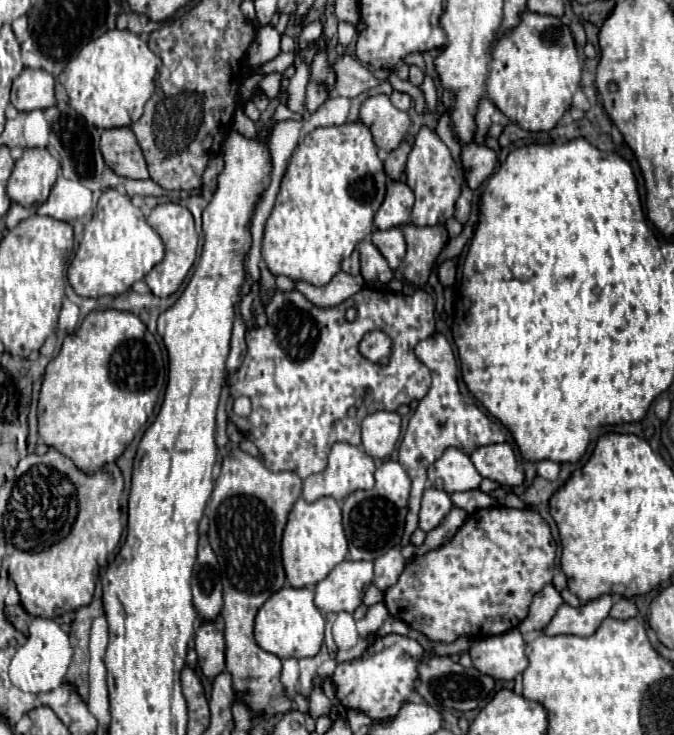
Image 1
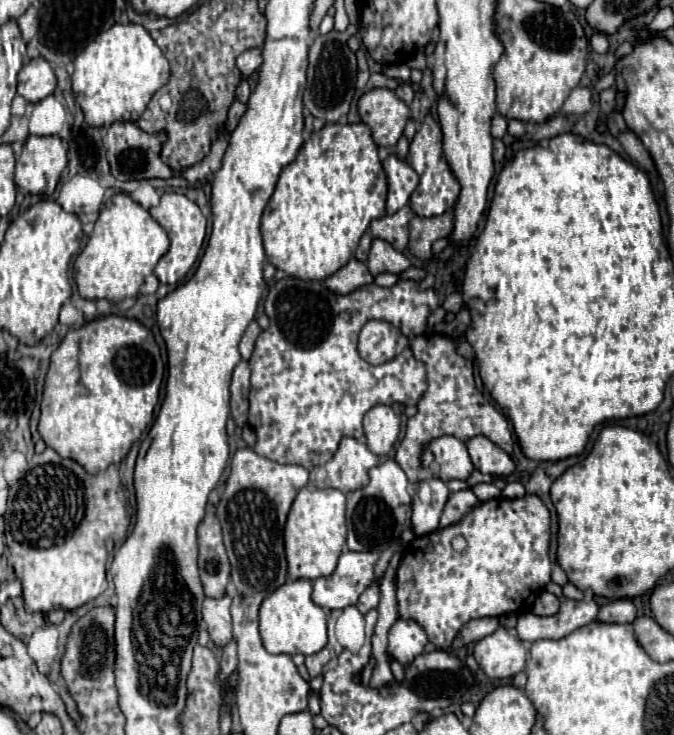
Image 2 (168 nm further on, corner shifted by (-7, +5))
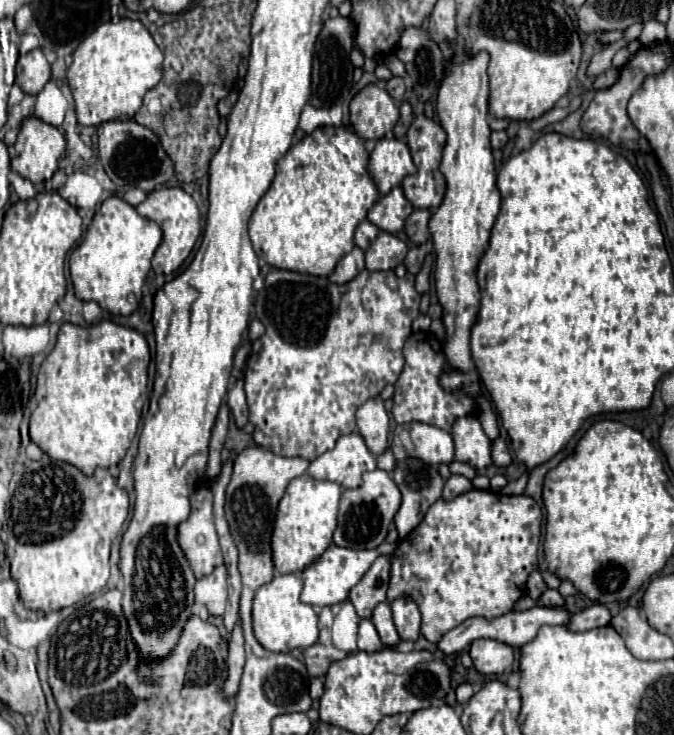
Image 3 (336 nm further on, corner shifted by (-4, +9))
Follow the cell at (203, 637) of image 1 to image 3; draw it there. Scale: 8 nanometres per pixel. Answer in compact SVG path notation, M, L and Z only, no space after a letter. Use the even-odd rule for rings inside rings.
M225 566L215 568L211 576L197 580L195 600L203 604L211 616L223 616L227 604L227 570Z

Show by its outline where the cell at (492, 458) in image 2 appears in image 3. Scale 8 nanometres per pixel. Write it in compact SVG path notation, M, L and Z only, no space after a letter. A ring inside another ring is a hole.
M477 416L459 418L453 424L453 440L455 440L455 458L459 462L467 462L477 470L493 464L491 440L483 432Z

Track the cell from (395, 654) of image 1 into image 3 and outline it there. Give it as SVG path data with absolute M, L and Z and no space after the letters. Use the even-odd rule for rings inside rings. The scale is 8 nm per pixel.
M399 598L391 604L391 608L393 608L393 622L401 640L415 642L421 634L421 616L417 604L407 598Z

